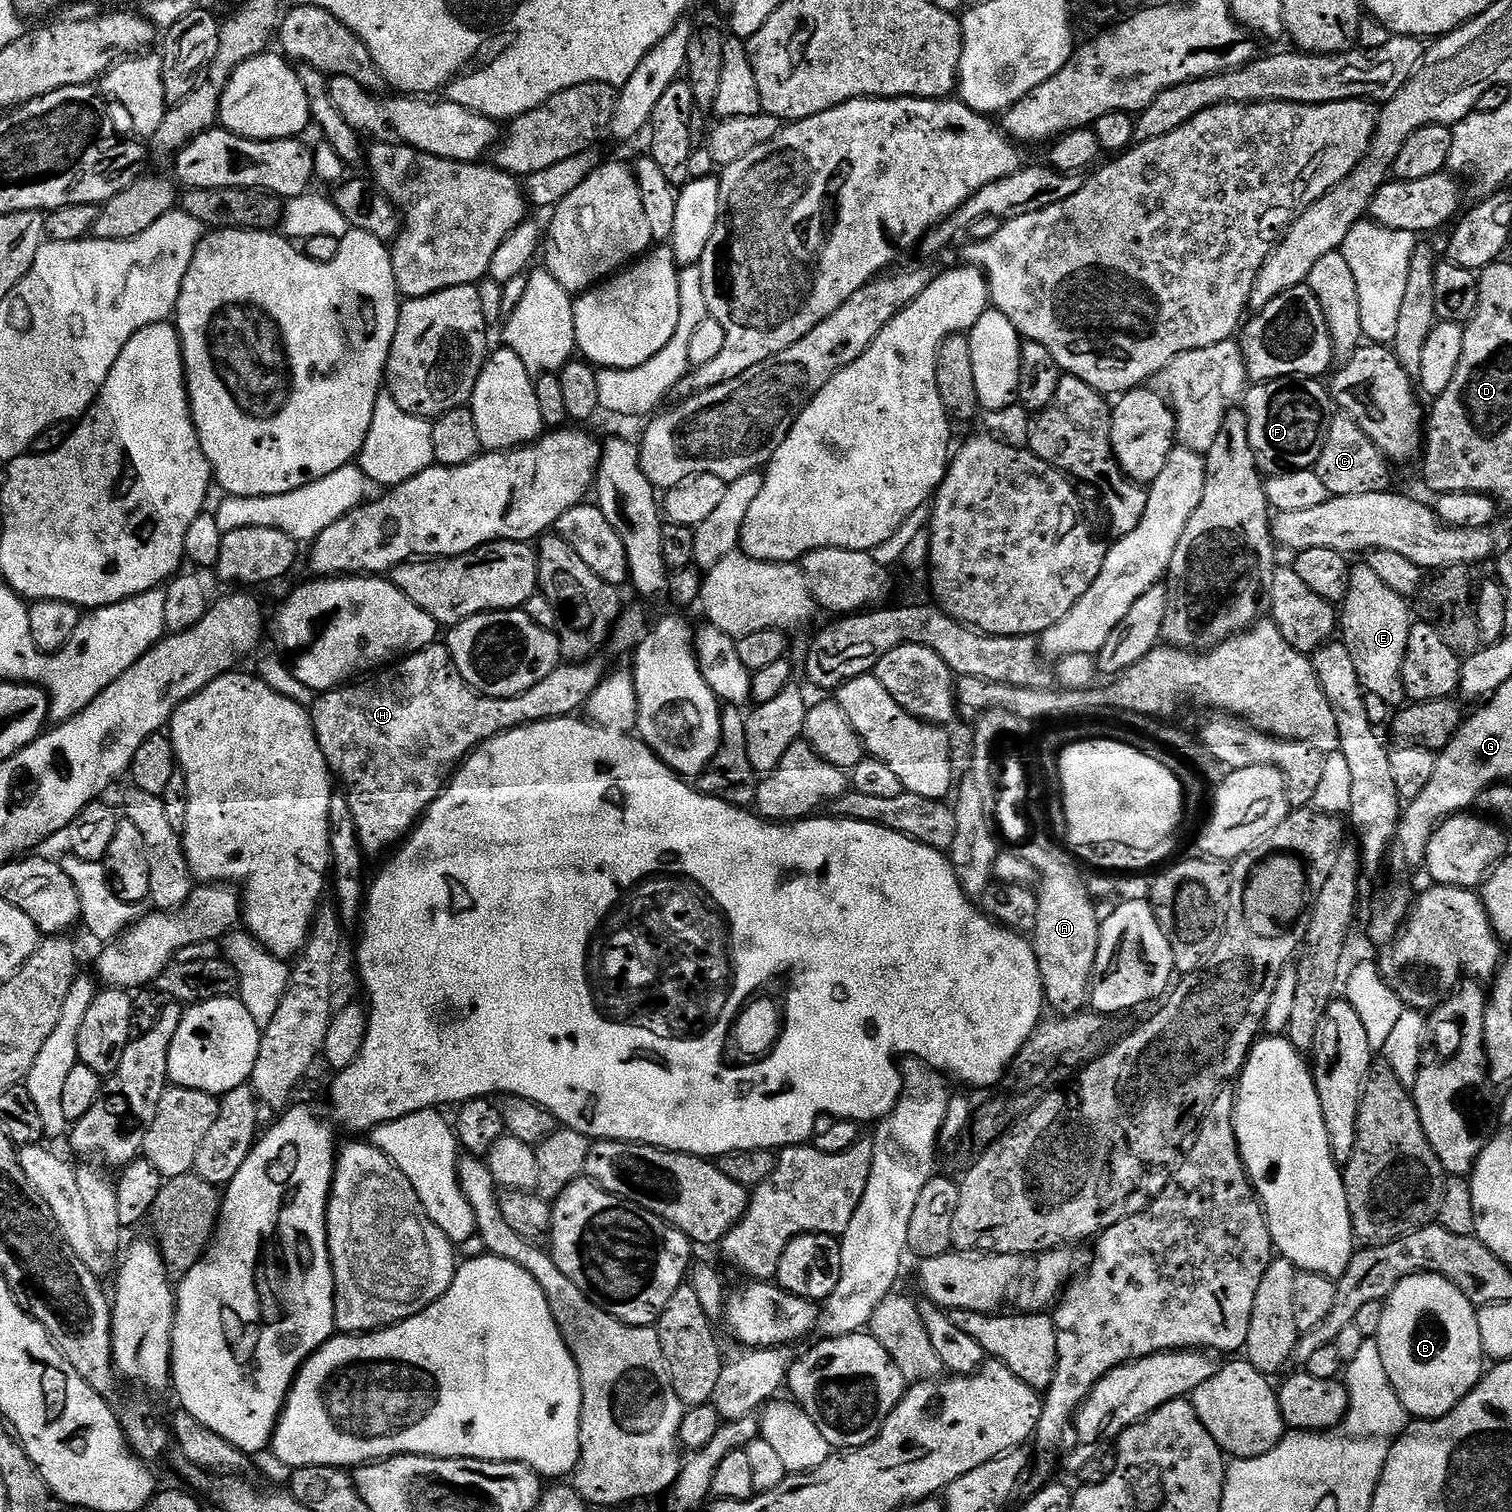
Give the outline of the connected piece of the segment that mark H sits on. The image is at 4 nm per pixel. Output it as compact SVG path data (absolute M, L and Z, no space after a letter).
M437 642L431 644L428 648L423 648L420 652L405 655L399 662L393 663L391 666L369 675L367 678L360 678L355 682L349 682L339 688L331 688L329 692L319 693L316 701L310 705L314 734L318 738L318 746L322 746L322 754L326 758L333 777L335 777L339 783L340 780L344 783L342 792L350 802L350 814L354 814L354 826L358 830L360 847L364 849L369 857L376 856L379 852L385 851L384 853L387 853L389 850L395 849L397 845L407 837L408 833L419 824L426 809L438 799L440 793L444 790L445 784L455 776L456 769L459 768L461 763L467 760L480 745L485 744L488 740L493 740L495 736L501 736L504 732L520 728L524 724L534 724L537 720L557 720L563 716L571 716L579 713L579 708L581 711L581 709L587 705L588 699L592 697L597 686L604 681L605 675L606 669L604 669L604 664L600 661L600 658L593 658L583 662L564 662L550 674L546 674L546 678L542 678L542 682L530 686L530 690L526 690L522 694L511 696L510 698L482 696L464 681L462 674L458 674L458 666L454 666L454 658L450 654L447 646Z

